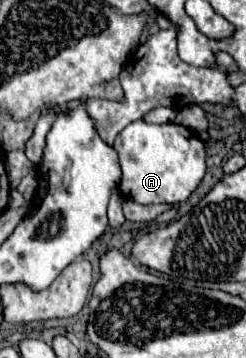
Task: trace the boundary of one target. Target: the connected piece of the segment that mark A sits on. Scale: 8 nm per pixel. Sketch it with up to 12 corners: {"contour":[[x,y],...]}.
{"contour":[[176,123],[116,135],[120,191],[182,203],[200,185],[200,137]]}

